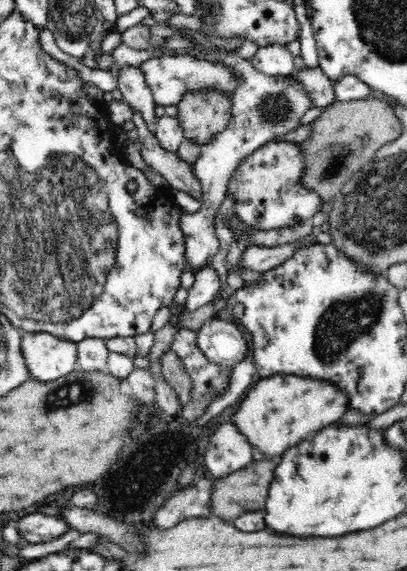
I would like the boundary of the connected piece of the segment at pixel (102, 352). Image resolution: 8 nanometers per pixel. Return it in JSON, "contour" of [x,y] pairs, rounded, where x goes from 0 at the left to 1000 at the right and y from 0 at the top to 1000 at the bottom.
{"contour":[[[211,592],[189,601],[189,643],[201,651],[268,653],[268,615],[256,595]]]}

